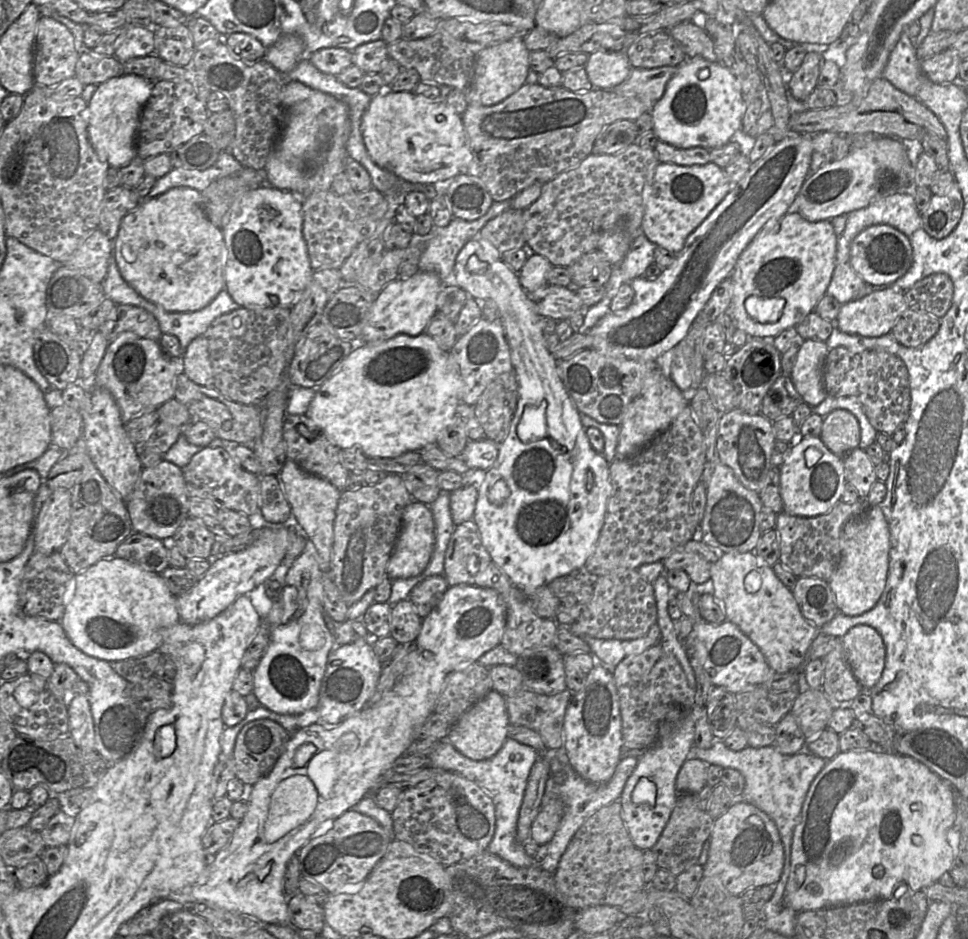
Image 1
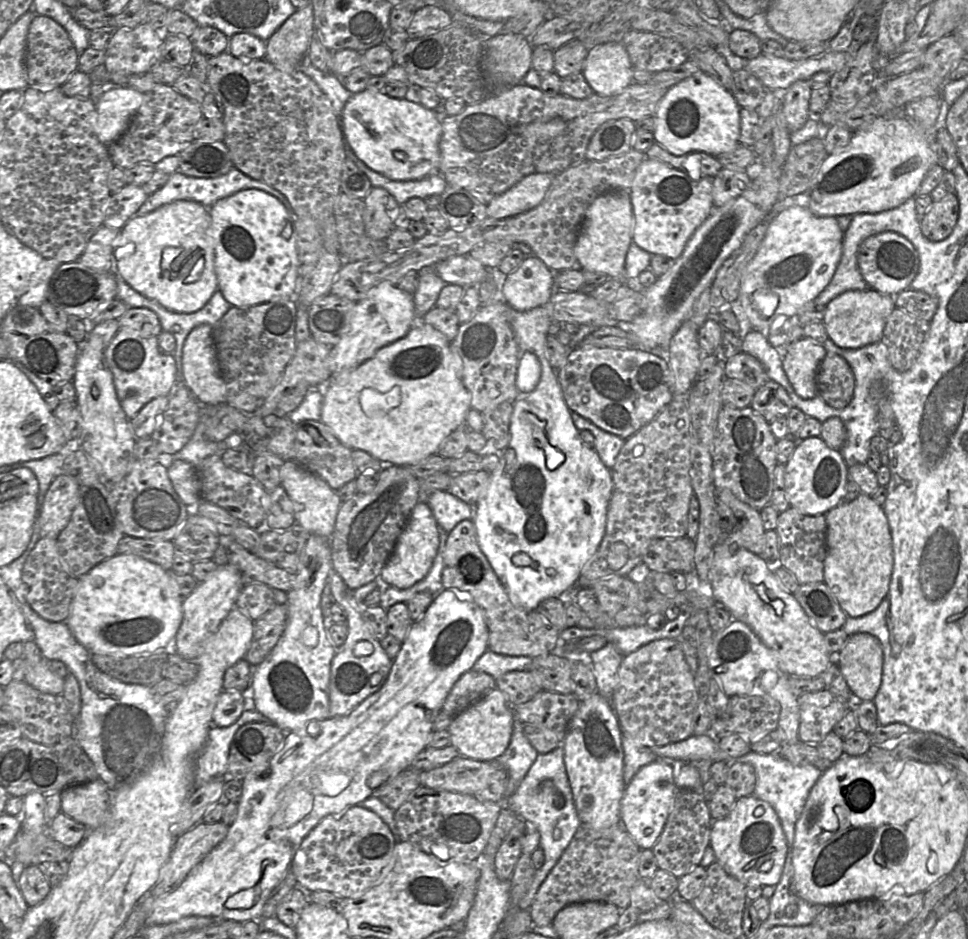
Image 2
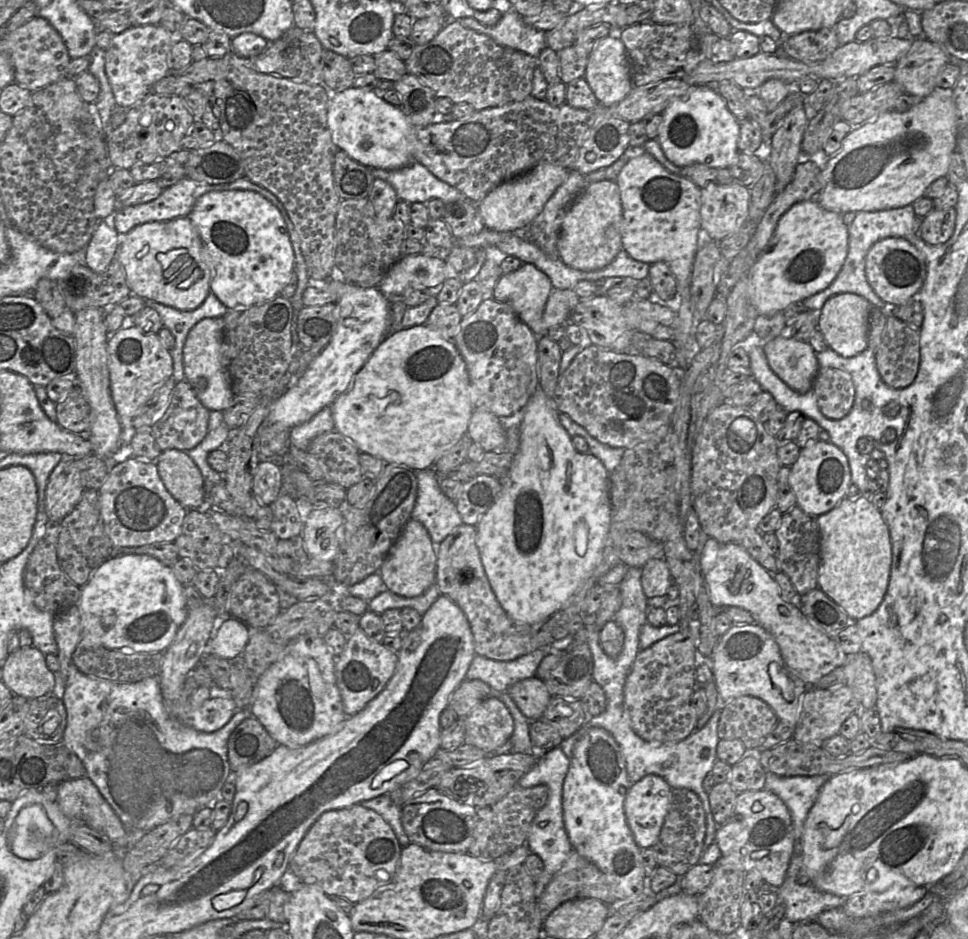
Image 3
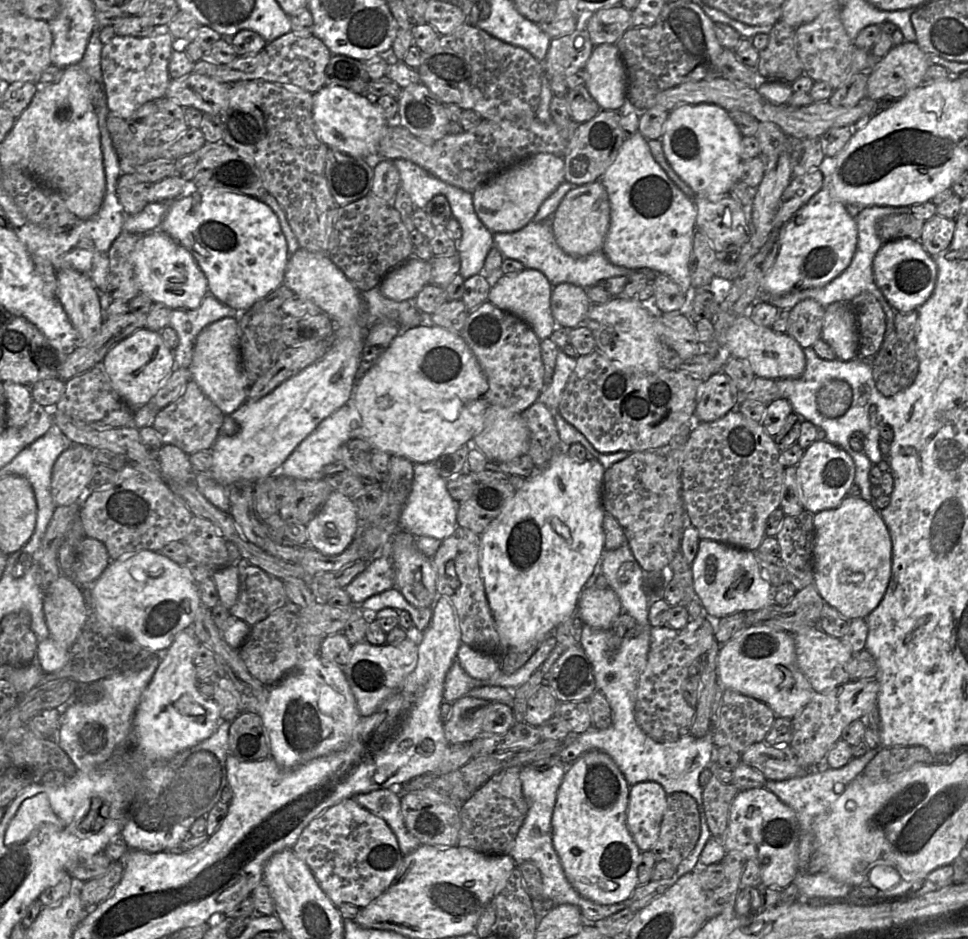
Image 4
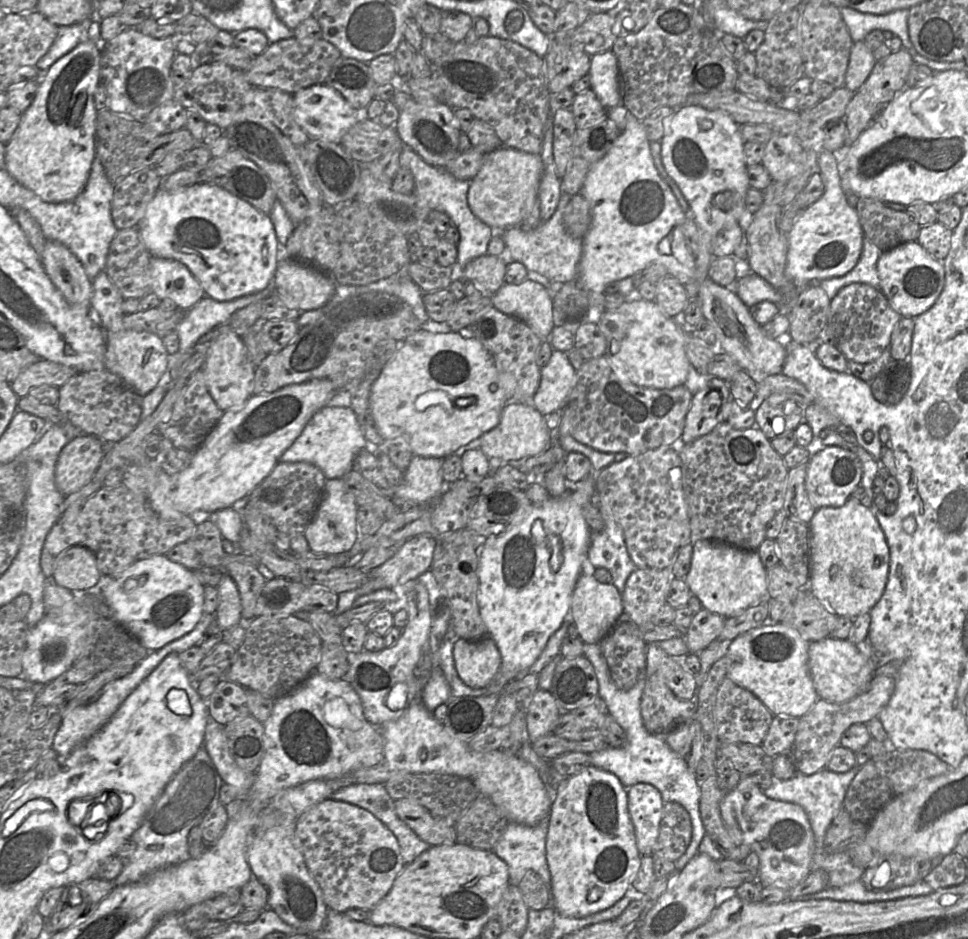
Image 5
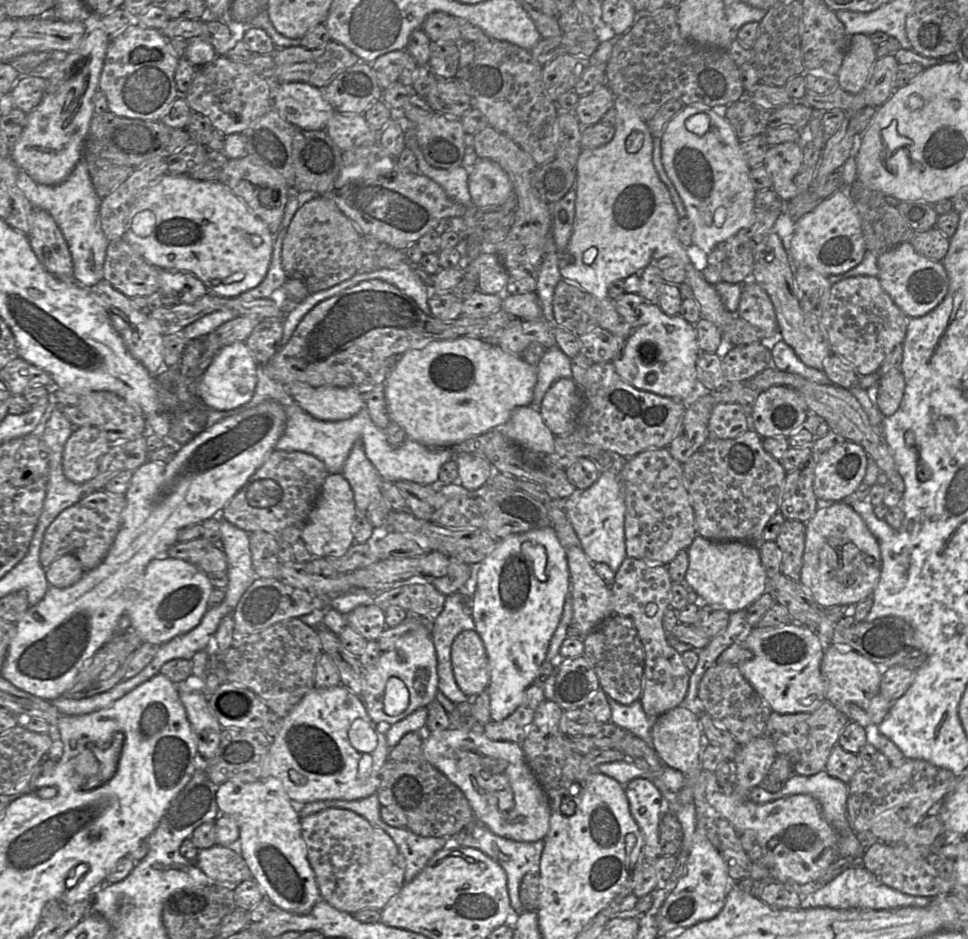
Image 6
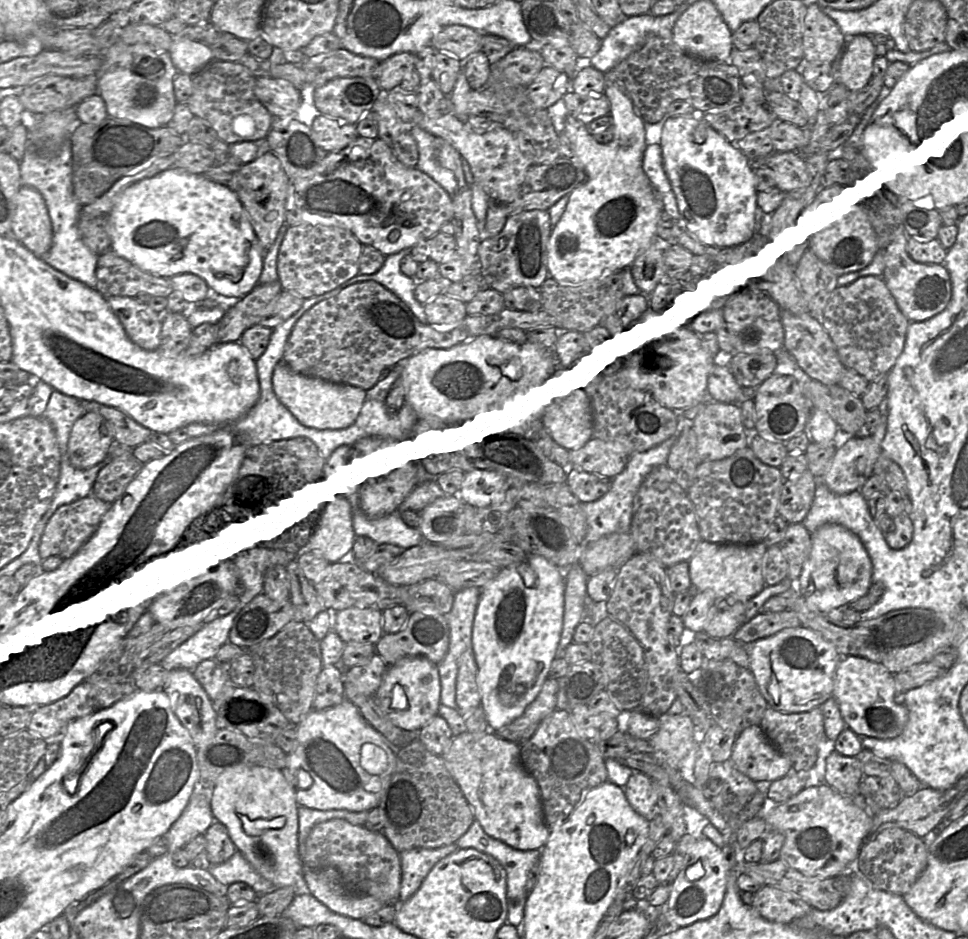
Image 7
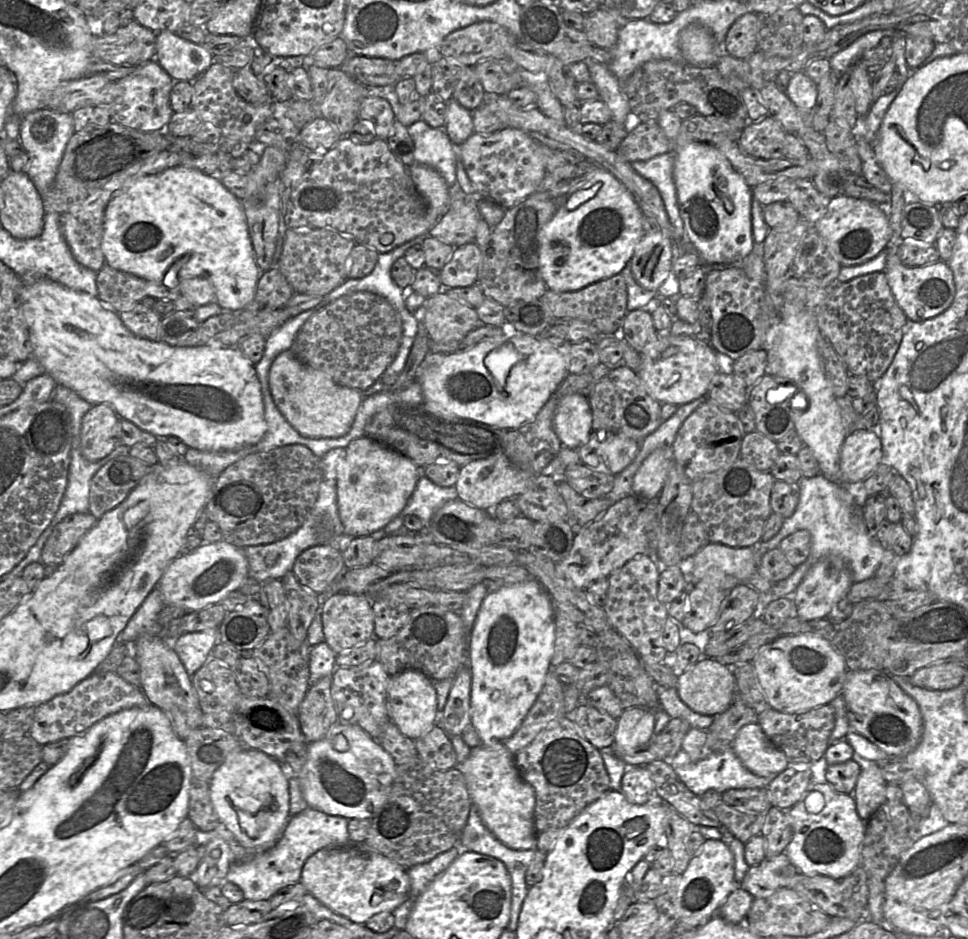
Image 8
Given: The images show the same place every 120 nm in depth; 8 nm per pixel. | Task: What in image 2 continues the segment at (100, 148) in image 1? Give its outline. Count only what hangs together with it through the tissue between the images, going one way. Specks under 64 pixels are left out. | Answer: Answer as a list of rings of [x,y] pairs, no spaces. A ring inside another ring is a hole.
[[[116,86],[102,93],[95,104],[97,111],[96,134],[109,146],[128,129],[143,101],[144,94],[129,87]]]

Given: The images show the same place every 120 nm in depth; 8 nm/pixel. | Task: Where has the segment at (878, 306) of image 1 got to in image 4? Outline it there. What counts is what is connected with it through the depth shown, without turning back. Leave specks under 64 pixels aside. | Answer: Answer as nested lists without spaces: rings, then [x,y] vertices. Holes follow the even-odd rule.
[[[834,302],[825,307],[821,338],[832,348],[837,359],[849,361],[858,356],[857,315],[849,303]]]

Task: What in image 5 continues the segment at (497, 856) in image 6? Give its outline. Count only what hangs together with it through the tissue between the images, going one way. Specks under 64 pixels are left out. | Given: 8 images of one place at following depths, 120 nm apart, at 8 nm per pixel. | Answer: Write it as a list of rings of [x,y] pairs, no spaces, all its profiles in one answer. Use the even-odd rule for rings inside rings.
[[[549,815],[534,826],[509,822],[493,852],[508,866],[509,884],[518,886],[527,870],[538,873],[550,889],[546,860]]]

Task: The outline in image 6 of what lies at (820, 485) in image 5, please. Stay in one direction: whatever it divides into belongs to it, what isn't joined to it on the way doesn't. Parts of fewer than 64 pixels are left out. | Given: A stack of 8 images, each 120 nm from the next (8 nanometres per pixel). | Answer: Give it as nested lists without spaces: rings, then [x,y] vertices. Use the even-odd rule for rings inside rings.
[[[845,440],[822,453],[815,466],[813,490],[819,502],[841,502],[863,483],[868,463],[868,454],[863,447]]]

